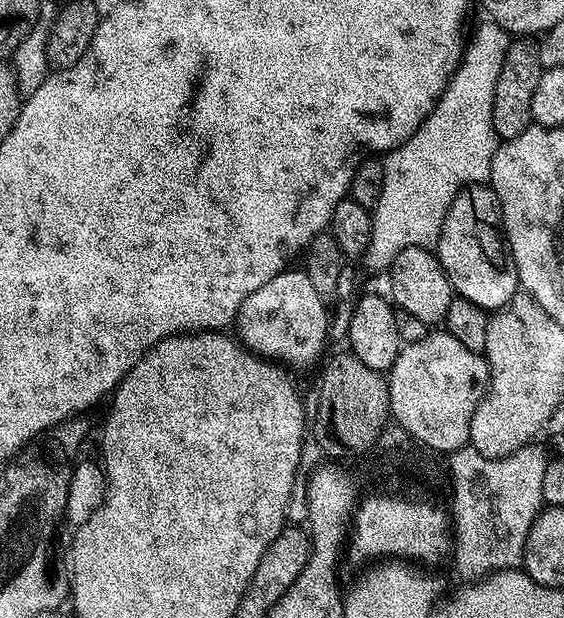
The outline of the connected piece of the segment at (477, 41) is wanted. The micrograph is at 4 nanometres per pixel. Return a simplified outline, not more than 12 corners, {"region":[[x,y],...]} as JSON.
{"region":[[486,22],[423,124],[382,160],[361,262],[434,248],[486,184],[513,39]]}

